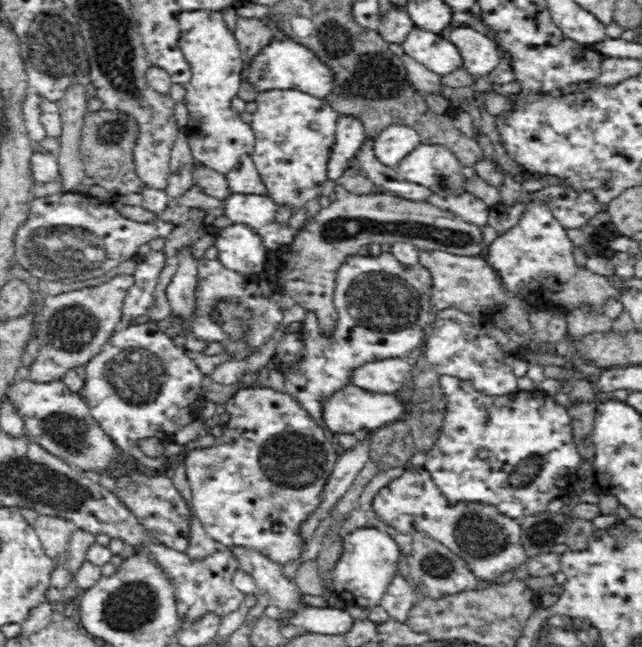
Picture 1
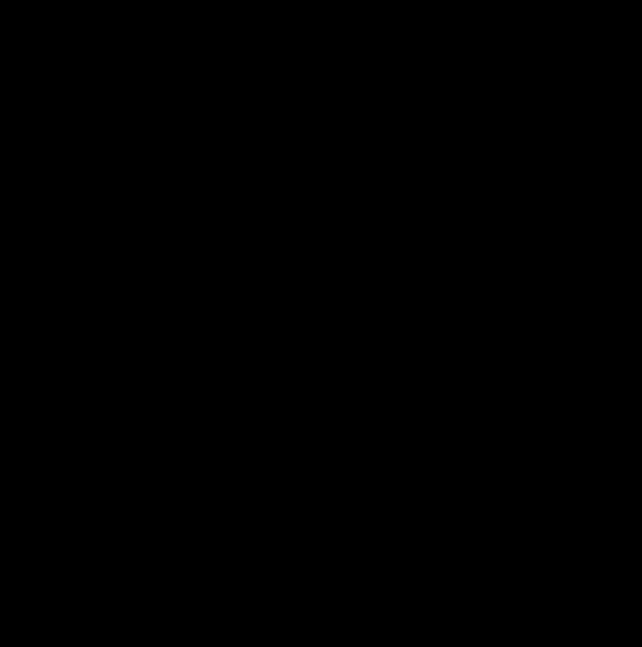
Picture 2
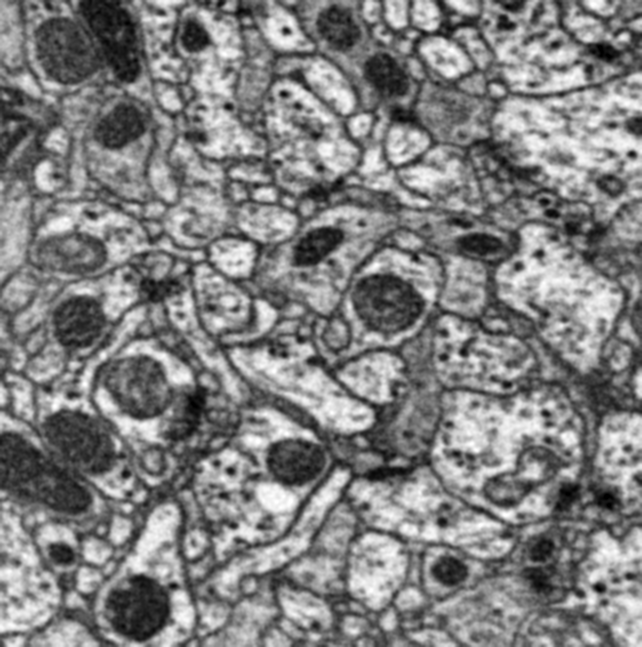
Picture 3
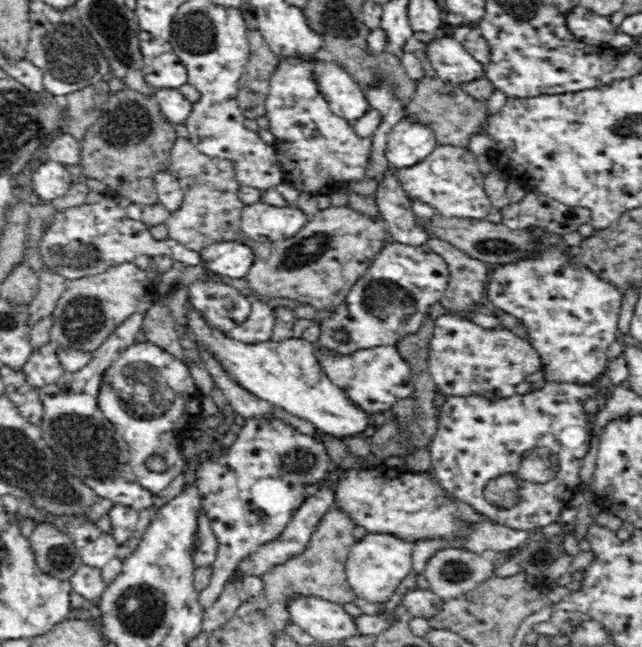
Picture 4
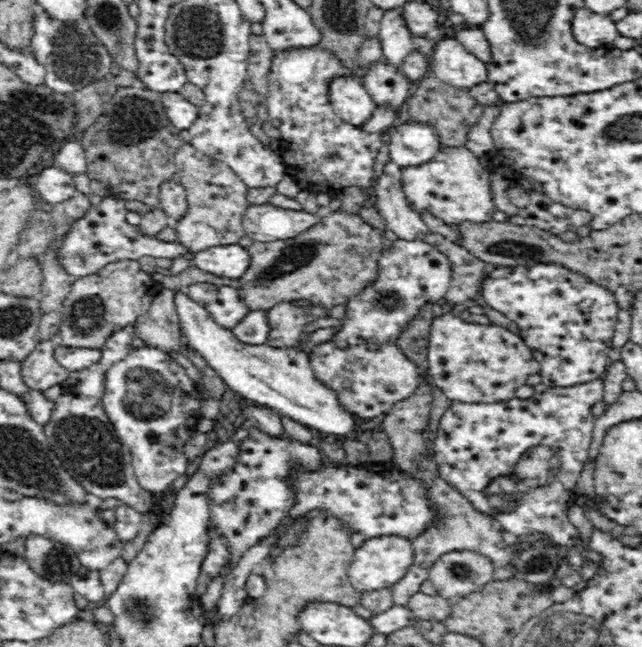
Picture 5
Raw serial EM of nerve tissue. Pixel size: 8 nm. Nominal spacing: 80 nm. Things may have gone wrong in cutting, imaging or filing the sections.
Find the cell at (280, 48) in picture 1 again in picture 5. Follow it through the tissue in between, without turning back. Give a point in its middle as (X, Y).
(350, 99)

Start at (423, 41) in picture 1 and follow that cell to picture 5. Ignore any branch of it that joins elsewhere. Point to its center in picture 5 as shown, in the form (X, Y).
(456, 66)

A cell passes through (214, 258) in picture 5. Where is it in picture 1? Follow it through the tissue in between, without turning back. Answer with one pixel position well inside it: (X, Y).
(239, 248)

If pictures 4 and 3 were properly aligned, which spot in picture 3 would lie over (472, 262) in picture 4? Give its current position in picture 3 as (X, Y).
(472, 262)

